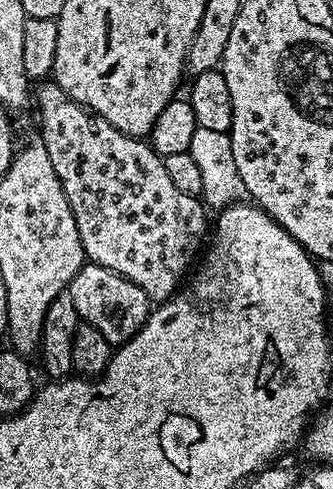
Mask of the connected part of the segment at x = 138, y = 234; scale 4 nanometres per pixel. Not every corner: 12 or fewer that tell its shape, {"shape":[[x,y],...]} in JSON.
{"shape":[[34,88],[84,255],[171,299],[210,222],[163,157]]}

